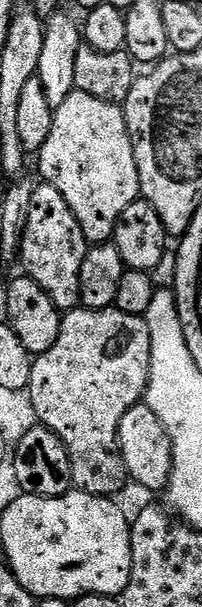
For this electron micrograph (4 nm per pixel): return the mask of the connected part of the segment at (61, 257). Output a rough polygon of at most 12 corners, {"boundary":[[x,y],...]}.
{"boundary":[[37,182],[18,259],[61,313],[89,248],[66,197]]}

